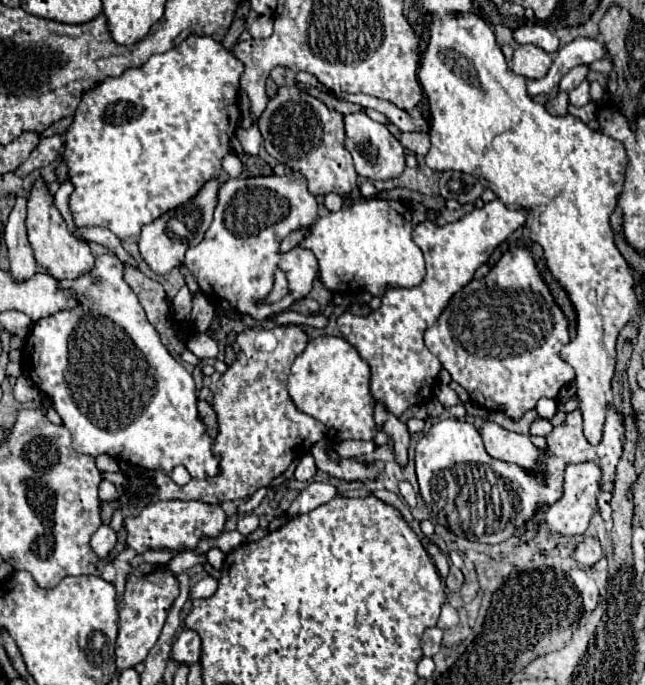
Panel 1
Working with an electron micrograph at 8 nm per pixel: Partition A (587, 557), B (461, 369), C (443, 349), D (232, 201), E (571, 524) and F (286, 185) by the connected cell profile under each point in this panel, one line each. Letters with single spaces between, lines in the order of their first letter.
A
B C
D F
E

